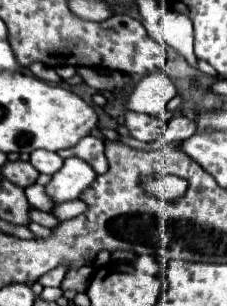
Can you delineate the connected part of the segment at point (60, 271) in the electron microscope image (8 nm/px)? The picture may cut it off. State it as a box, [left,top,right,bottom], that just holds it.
[40,264,68,288]

